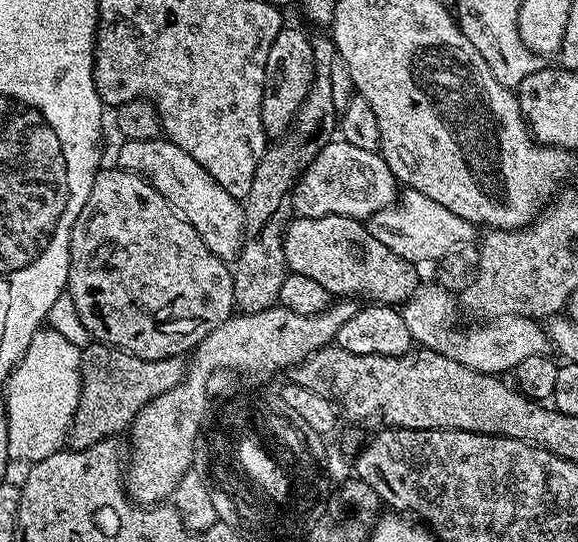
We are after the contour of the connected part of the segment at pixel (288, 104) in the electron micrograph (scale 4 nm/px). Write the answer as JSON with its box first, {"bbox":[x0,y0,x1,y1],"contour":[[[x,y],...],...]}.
{"bbox":[261,27,313,138],"contour":[[[282,27],[271,46],[271,54],[267,54],[265,67],[261,121],[265,127],[266,137],[280,138],[289,131],[289,125],[293,123],[303,98],[307,98],[311,81],[313,81],[313,51],[310,37],[304,36],[297,28]]]}

